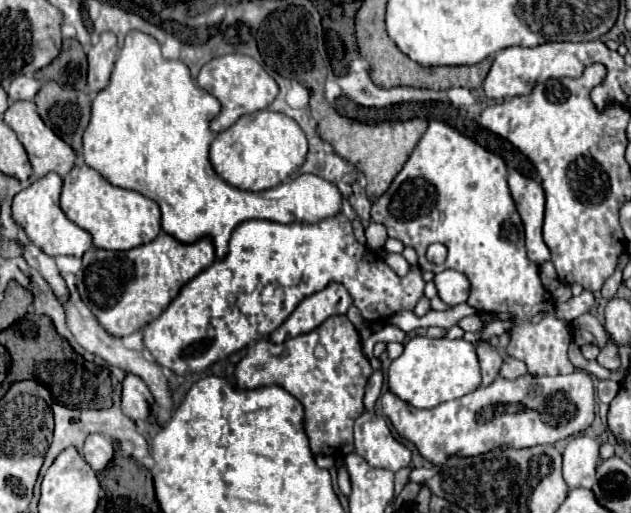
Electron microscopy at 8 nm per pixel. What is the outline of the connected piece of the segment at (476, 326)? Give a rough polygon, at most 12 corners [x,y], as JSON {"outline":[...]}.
{"outline":[[478,315],[464,317],[458,323],[464,331],[478,333],[482,321]]}

